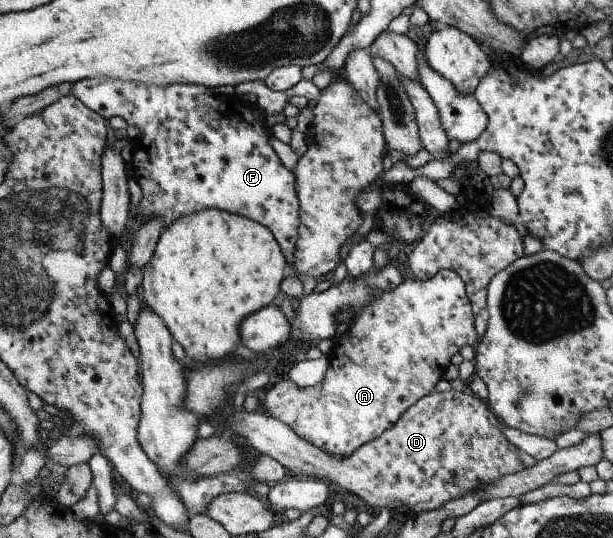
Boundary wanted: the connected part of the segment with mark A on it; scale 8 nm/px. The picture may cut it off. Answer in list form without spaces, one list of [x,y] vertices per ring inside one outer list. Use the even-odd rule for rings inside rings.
[[[450,269],[437,272],[432,278],[407,279],[400,286],[373,301],[352,320],[352,328],[342,337],[335,336],[334,351],[324,380],[309,387],[299,387],[289,378],[275,384],[264,396],[264,410],[287,424],[298,437],[334,456],[349,457],[362,445],[380,437],[422,398],[434,390],[444,376],[450,358],[463,346],[480,342],[475,327],[472,303],[465,281]]]

